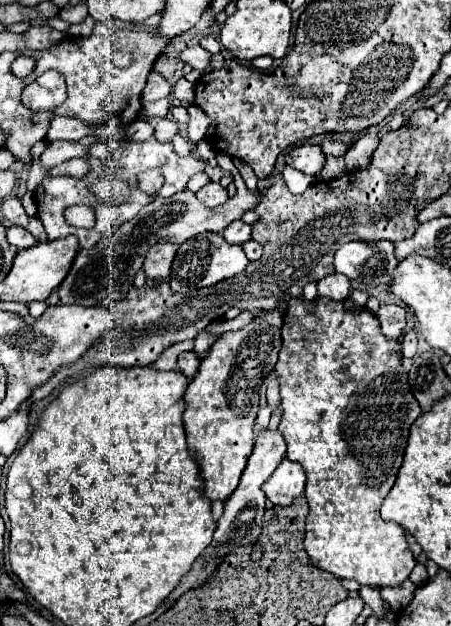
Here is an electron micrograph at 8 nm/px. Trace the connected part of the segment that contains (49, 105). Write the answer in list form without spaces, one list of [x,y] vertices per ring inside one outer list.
[[[57,71],[42,73],[22,91],[22,105],[32,111],[52,111],[66,101],[66,83]]]

